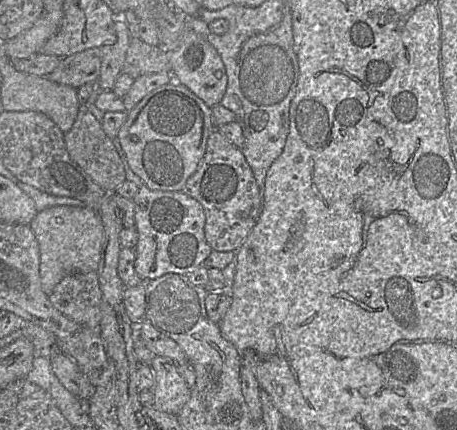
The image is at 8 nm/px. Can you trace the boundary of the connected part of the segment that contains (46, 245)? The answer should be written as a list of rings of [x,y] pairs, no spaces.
[[[54,206],[37,212],[30,223],[40,248],[40,278],[49,296],[56,285],[72,273],[96,271],[103,241],[103,224],[98,212],[84,206]]]

